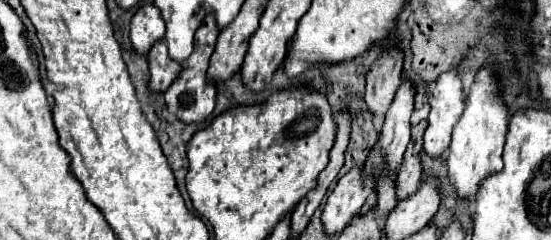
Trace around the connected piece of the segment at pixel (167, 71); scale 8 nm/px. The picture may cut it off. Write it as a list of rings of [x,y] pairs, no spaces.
[[[164,39],[156,41],[148,51],[148,63],[150,63],[150,89],[154,93],[162,93],[170,87],[170,83],[176,79],[176,75],[184,69],[182,63],[176,63],[168,55],[168,47]]]

